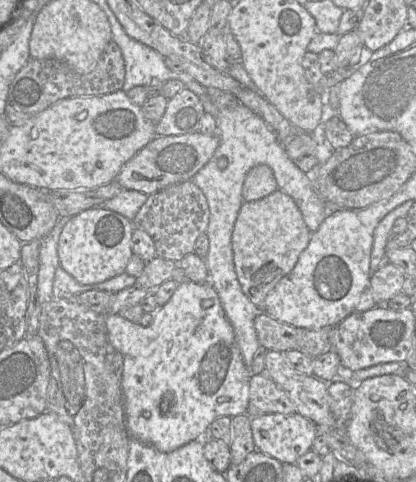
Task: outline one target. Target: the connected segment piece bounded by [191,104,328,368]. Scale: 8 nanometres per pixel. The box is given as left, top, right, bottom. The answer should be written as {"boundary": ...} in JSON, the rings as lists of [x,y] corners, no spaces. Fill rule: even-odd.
{"boundary":[[[237,104],[221,109],[215,118],[217,130],[214,135],[219,139],[218,147],[212,159],[194,174],[191,181],[204,193],[210,210],[209,223],[205,232],[209,240],[209,250],[205,257],[208,282],[218,294],[226,317],[234,330],[243,361],[250,368],[253,358],[261,350],[254,320],[259,313],[265,312],[260,311],[243,293],[234,265],[232,233],[244,202],[242,187],[246,175],[256,165],[267,165],[273,171],[278,189],[294,200],[311,233],[315,232],[323,222],[328,209],[326,202],[318,194],[312,175],[303,172],[293,163],[276,133],[259,115],[243,104]],[[219,158],[227,160],[227,166],[224,169],[221,169],[217,163]]]}

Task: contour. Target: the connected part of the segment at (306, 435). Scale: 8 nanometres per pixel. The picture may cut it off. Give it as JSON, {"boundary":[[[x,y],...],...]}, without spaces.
{"boundary":[[[298,413],[251,417],[251,429],[256,450],[283,464],[295,464],[317,437],[317,425]]]}

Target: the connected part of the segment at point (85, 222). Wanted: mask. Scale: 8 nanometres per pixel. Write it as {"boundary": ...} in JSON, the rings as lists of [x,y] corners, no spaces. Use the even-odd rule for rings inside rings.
{"boundary":[[[102,207],[82,211],[64,225],[58,241],[60,266],[83,285],[97,284],[125,272],[133,255],[133,222],[121,214]]]}

